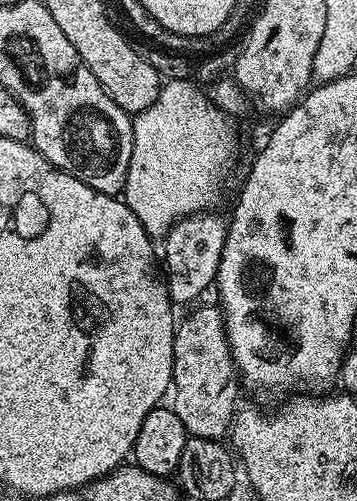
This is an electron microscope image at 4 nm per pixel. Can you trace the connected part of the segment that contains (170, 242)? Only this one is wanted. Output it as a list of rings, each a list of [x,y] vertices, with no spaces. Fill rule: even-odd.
[[[203,213],[182,219],[164,237],[166,243],[166,259],[164,255],[164,278],[170,294],[170,302],[193,304],[206,290],[215,286],[218,277],[220,257],[224,253],[224,241],[228,223],[225,218],[214,215],[218,213]]]

